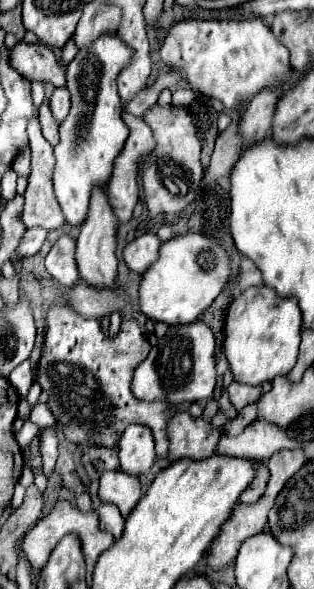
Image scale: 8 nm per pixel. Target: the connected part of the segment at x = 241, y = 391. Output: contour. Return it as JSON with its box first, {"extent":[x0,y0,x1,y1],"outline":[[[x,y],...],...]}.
{"extent":[228,382,270,410],"outline":[[[232,382],[232,384],[228,386],[228,396],[230,396],[230,402],[236,406],[236,410],[242,410],[244,406],[258,402],[258,398],[260,398],[262,394],[266,394],[268,390],[270,390],[270,384],[246,386],[246,384]]]}

